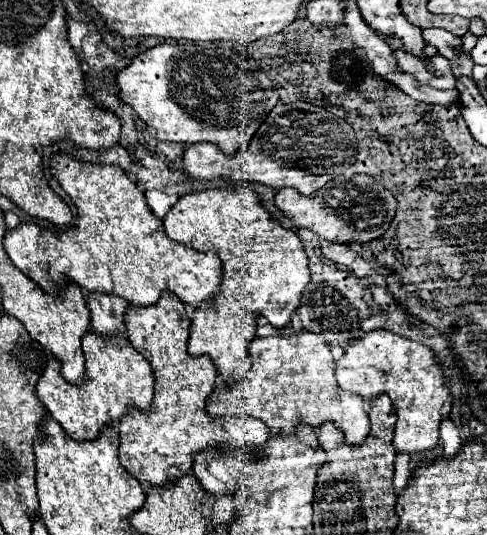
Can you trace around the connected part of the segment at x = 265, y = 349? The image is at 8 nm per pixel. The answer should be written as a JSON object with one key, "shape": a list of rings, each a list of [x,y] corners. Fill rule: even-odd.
{"shape":[[[258,318],[255,340],[249,343],[249,351],[252,365],[245,374],[245,378],[235,386],[235,388],[223,388],[215,390],[207,398],[207,412],[213,418],[225,418],[225,416],[253,416],[265,422],[271,430],[273,436],[289,436],[295,432],[299,424],[307,424],[311,428],[321,428],[325,422],[333,422],[345,436],[345,444],[349,446],[361,446],[369,434],[369,416],[365,410],[365,402],[355,396],[347,394],[339,388],[335,380],[335,362],[329,350],[329,344],[313,334],[313,332],[279,332],[274,327],[269,326],[266,318]]]}

